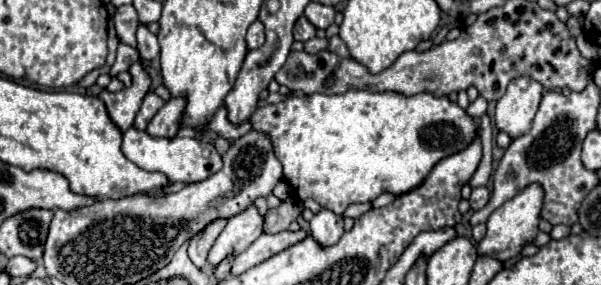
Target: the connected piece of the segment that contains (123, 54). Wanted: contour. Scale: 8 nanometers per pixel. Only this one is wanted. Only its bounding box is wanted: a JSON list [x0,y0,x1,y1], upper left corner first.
[110,44,136,76]

